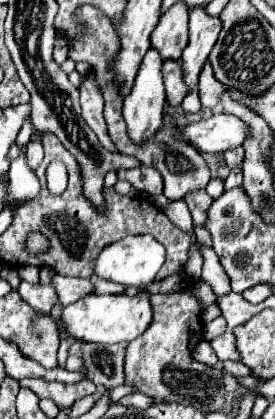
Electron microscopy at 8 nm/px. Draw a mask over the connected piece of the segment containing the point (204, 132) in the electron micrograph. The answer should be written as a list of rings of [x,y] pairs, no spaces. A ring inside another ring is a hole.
[[[215,113],[179,129],[179,135],[193,143],[199,153],[225,153],[235,149],[251,137],[249,125],[229,113]]]

